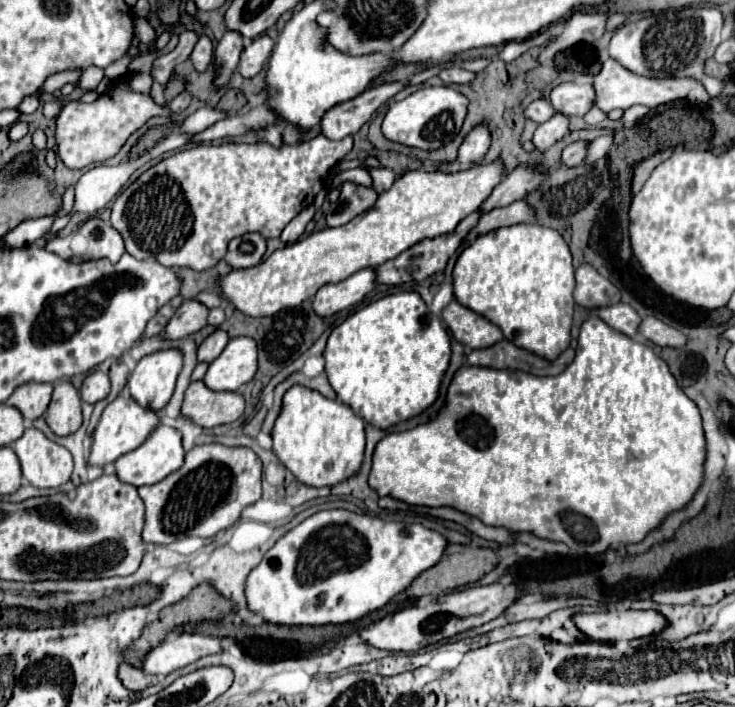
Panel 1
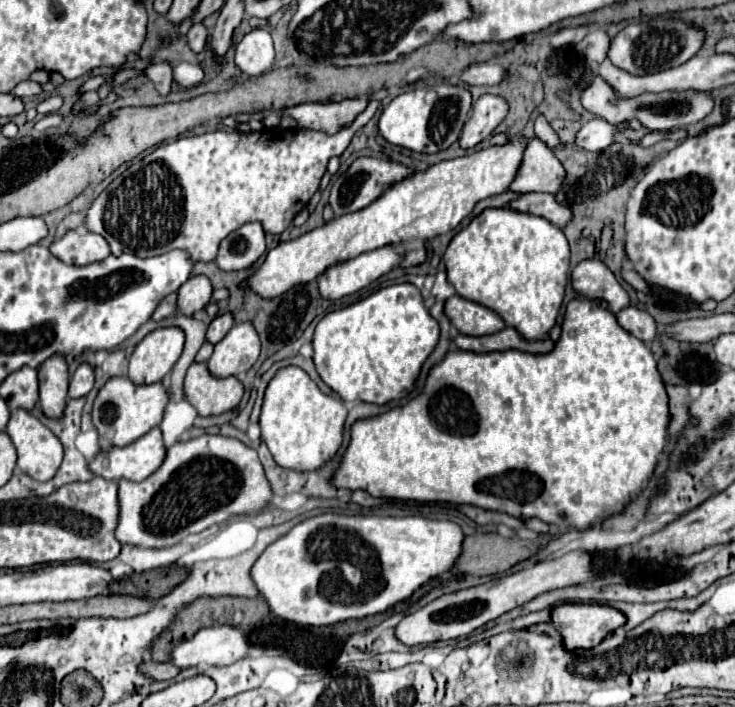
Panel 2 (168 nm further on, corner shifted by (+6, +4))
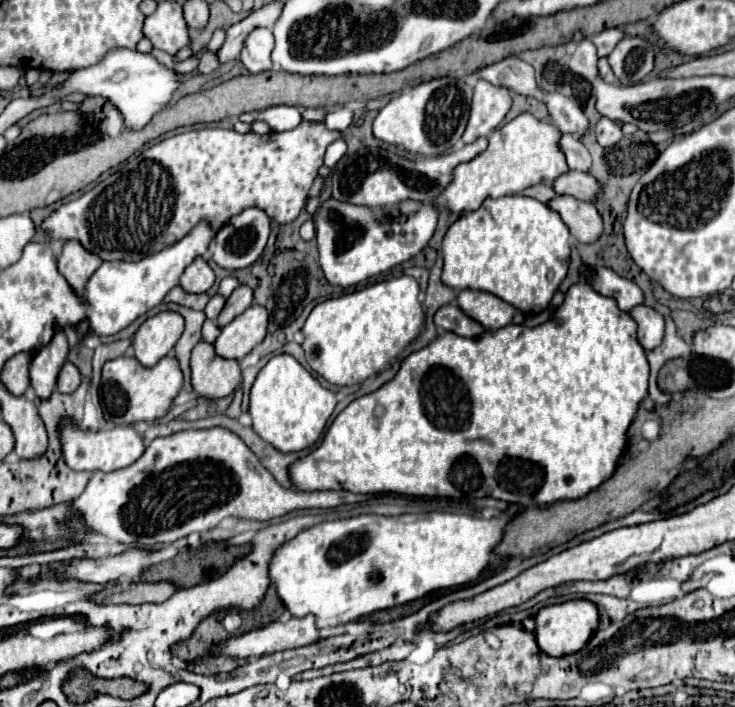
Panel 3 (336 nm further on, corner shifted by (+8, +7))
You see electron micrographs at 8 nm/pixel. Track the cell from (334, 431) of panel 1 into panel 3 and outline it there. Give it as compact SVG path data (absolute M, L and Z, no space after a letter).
M273 356L257 374L251 388L249 414L253 418L253 430L279 452L301 452L313 446L323 434L327 420L337 406L337 398L331 390L323 388L293 356Z

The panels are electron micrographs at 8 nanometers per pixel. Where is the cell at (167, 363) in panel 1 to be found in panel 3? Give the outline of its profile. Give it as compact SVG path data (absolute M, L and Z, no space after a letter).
M159 312L147 318L133 338L133 356L143 368L155 366L167 356L183 334L183 316L175 312Z

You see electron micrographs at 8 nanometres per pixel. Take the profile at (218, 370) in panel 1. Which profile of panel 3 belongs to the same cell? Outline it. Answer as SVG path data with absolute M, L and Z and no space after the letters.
M249 306L233 322L223 326L215 340L215 352L221 358L241 362L267 334L267 312L261 306Z

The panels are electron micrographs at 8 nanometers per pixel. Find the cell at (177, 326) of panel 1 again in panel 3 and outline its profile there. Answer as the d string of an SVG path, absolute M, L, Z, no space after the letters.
M203 258L191 262L181 274L181 288L189 294L203 294L213 286L213 282L215 282L215 274Z

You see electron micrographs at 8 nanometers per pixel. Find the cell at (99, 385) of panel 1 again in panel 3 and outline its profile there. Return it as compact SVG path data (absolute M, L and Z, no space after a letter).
M65 362L61 372L59 372L59 380L57 380L57 390L63 392L63 394L71 394L79 388L81 384L81 372L77 370L75 364L71 362Z

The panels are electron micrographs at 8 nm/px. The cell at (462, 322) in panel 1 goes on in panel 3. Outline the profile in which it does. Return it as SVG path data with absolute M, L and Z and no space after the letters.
M461 290L457 294L457 306L487 330L499 330L511 324L515 308L489 292Z

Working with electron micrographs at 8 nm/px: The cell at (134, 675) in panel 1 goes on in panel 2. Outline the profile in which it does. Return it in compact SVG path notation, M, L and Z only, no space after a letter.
M149 661L149 663L145 663L145 665L141 667L141 671L143 671L145 675L149 675L149 677L161 681L161 679L173 679L181 669L179 669L177 665L173 665L173 663L157 663L157 661Z

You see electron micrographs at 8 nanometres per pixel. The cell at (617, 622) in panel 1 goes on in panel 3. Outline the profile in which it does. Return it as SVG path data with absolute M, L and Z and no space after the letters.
M581 598L581 600L569 600L569 602L545 606L539 610L535 620L537 620L535 636L539 648L549 656L567 656L581 650L587 644L587 640L593 636L599 622L599 610L593 602Z

